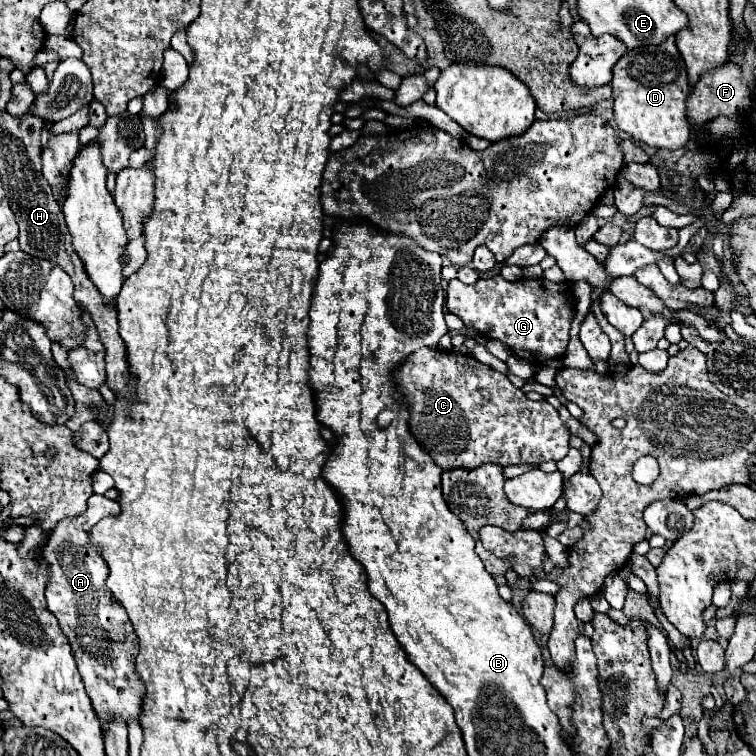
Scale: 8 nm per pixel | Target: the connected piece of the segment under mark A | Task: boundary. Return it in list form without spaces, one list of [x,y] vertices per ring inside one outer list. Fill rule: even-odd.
[[[93,494],[87,502],[87,510],[81,516],[65,518],[59,522],[59,526],[55,526],[55,530],[49,534],[51,538],[47,546],[41,552],[51,564],[51,580],[45,588],[47,606],[57,616],[61,630],[69,638],[87,696],[91,698],[103,730],[107,730],[111,718],[131,722],[131,718],[139,720],[143,714],[143,684],[135,676],[133,666],[133,656],[137,654],[133,626],[123,606],[119,606],[119,602],[115,602],[107,590],[107,564],[97,552],[87,550],[85,546],[89,540],[89,530],[99,520],[119,514],[119,510],[121,506],[117,500]]]

